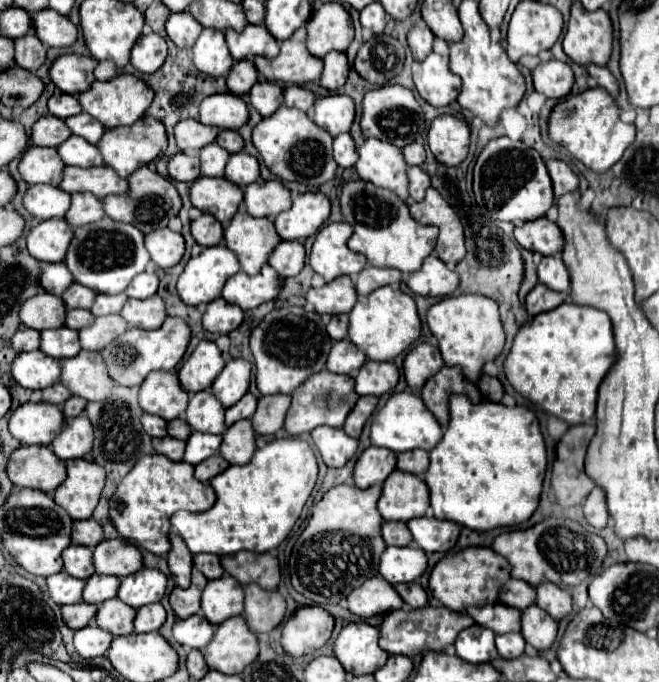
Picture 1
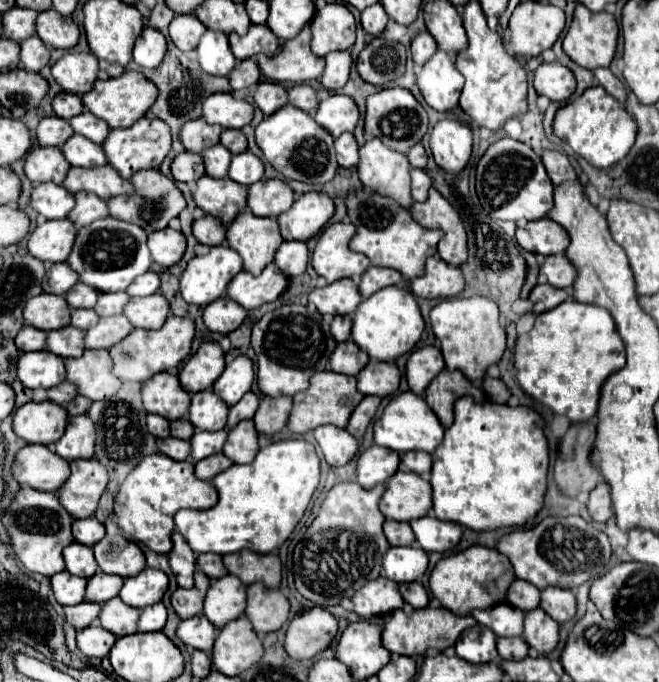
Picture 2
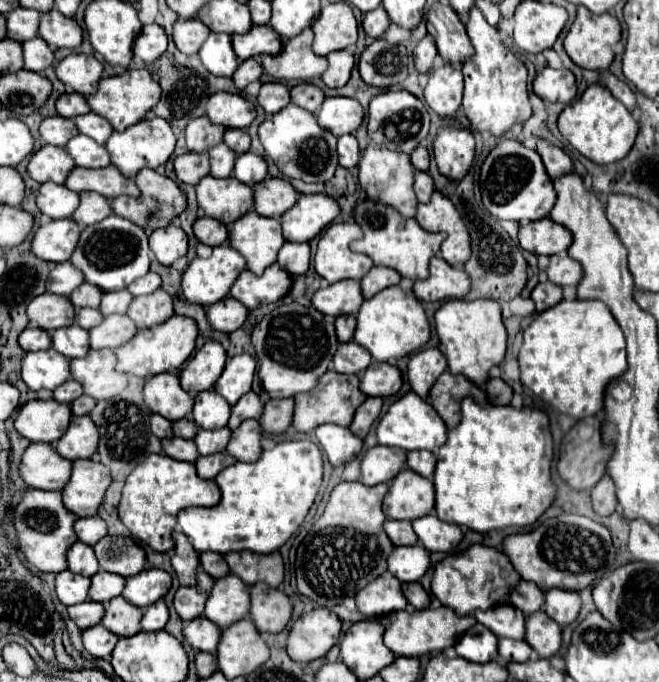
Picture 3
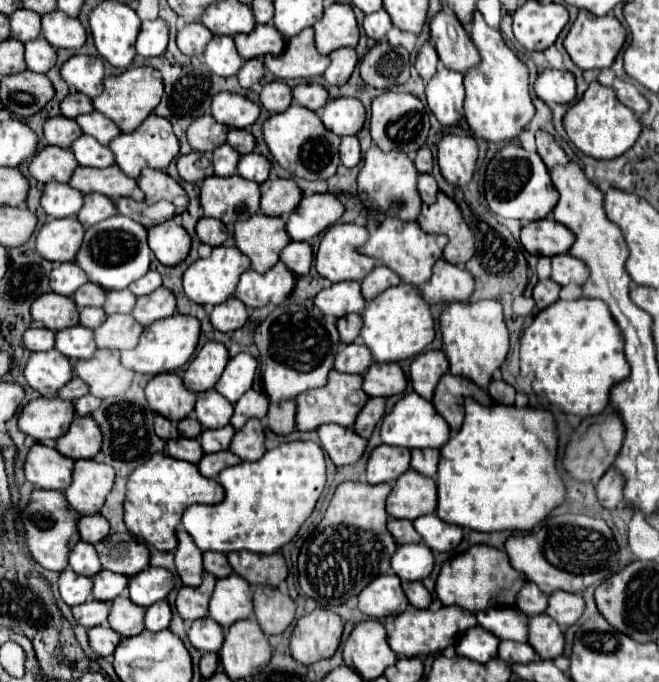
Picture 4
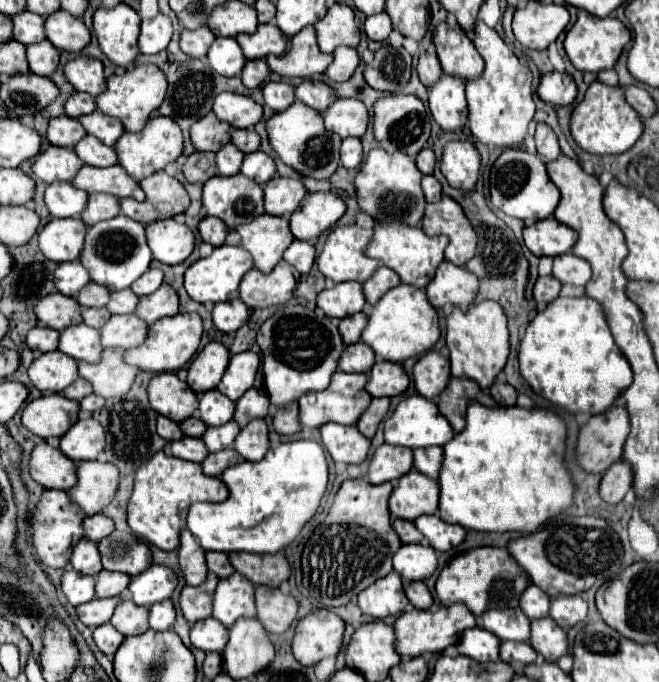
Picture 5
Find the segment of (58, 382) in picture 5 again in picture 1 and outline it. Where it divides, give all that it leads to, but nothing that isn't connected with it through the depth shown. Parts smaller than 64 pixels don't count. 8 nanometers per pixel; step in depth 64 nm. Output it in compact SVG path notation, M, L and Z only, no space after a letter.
M40 350L22 352L12 362L14 380L28 390L42 390L58 382L60 362L56 358L48 358Z

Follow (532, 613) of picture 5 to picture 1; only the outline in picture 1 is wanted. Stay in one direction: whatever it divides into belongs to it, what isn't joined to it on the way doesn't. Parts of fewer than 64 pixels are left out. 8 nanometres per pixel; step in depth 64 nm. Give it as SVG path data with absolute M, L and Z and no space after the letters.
M510 578L504 584L504 590L500 590L500 600L498 602L504 602L506 606L516 606L518 610L524 610L524 608L534 604L534 598L536 598L534 586L530 586L524 580Z

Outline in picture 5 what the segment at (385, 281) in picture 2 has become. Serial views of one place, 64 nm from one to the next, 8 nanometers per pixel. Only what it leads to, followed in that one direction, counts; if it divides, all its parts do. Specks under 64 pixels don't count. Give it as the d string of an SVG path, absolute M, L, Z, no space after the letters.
M380 266L380 268L372 274L372 278L368 278L368 280L362 284L362 288L364 288L366 300L368 300L370 304L376 304L390 288L394 288L394 286L398 286L398 284L400 284L398 274L396 274L394 270L390 270L390 268L386 268L386 266Z

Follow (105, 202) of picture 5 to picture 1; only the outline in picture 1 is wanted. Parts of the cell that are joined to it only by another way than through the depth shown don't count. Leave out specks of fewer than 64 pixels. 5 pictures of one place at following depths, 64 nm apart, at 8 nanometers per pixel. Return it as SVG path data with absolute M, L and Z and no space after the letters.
M72 194L72 204L64 216L64 220L76 228L88 222L96 222L104 216L102 202L94 194Z

